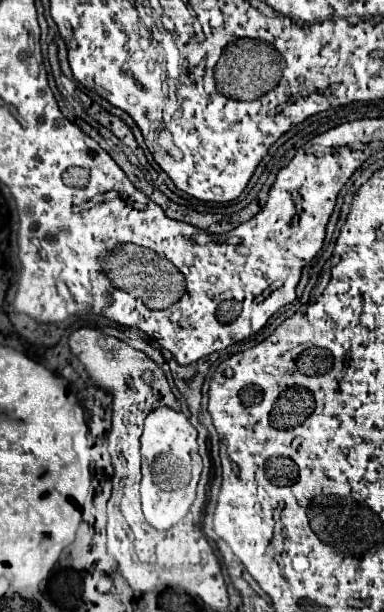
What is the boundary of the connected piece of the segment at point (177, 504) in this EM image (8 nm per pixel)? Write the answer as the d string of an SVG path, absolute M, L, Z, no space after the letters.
M159 407L147 415L145 431L141 435L141 463L143 515L151 527L155 527L157 531L167 531L189 513L201 475L197 431L181 411Z

